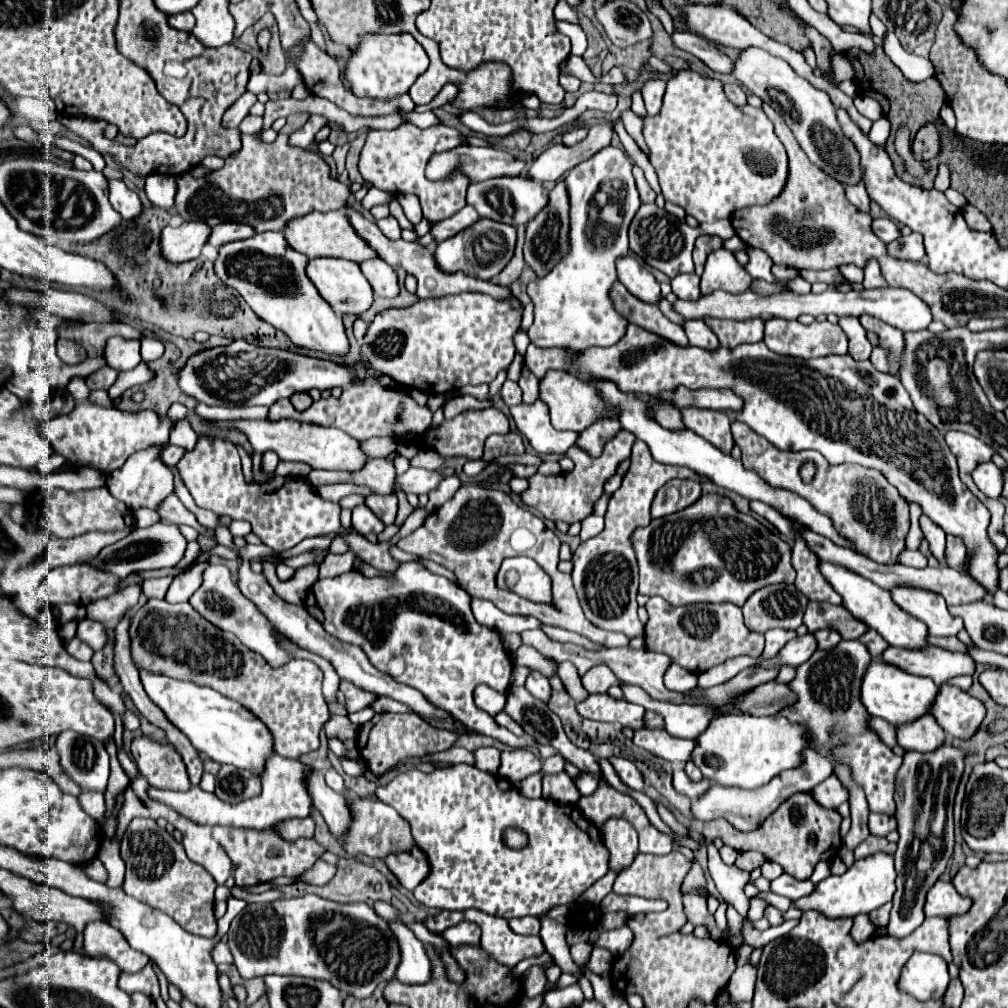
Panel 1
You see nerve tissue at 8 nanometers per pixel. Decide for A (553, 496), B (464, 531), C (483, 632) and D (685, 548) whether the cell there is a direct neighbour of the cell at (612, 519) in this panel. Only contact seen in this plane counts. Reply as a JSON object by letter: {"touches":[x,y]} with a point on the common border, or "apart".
{"A":{"touches":[632,447]},"B":{"touches":[587,618]},"C":"apart","D":{"touches":[632,541]}}

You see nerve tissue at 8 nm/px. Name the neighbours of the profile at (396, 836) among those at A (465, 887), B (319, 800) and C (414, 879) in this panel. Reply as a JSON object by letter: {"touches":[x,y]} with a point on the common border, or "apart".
{"A":{"touches":[400,816]},"B":{"touches":[349,822]},"C":{"touches":[396,854]}}

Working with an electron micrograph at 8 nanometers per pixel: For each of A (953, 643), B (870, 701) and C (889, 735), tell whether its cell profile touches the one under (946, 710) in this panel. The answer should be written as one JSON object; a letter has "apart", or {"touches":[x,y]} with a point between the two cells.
{"A":"apart","B":{"touches":[932,699]},"C":"apart"}

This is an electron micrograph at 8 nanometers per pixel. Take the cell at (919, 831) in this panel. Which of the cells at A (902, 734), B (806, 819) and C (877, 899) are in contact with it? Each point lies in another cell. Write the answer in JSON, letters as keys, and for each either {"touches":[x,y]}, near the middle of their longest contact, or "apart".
{"A":{"touches":[927,751]},"B":"apart","C":{"touches":[895,878]}}

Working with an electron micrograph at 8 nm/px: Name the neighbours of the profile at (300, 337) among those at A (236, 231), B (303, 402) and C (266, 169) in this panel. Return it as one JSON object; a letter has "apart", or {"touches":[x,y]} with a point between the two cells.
{"A":{"touches":[236,239]},"B":"apart","C":{"touches":[269,230]}}

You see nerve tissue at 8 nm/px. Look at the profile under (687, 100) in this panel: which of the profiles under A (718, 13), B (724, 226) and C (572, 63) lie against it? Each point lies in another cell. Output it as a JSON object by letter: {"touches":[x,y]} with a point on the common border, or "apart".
{"A":"apart","B":{"touches":[715,219]},"C":"apart"}

